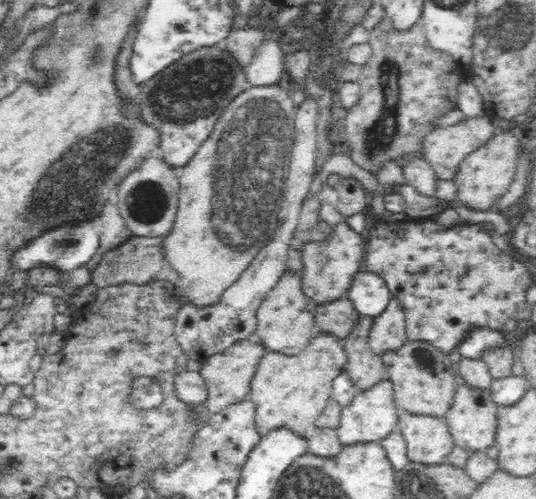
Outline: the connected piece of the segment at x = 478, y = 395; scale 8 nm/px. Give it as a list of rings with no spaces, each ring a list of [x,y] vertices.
[[[466,384],[458,388],[455,401],[444,417],[455,444],[469,452],[483,451],[496,444],[499,406],[492,400],[489,391],[473,389]]]

